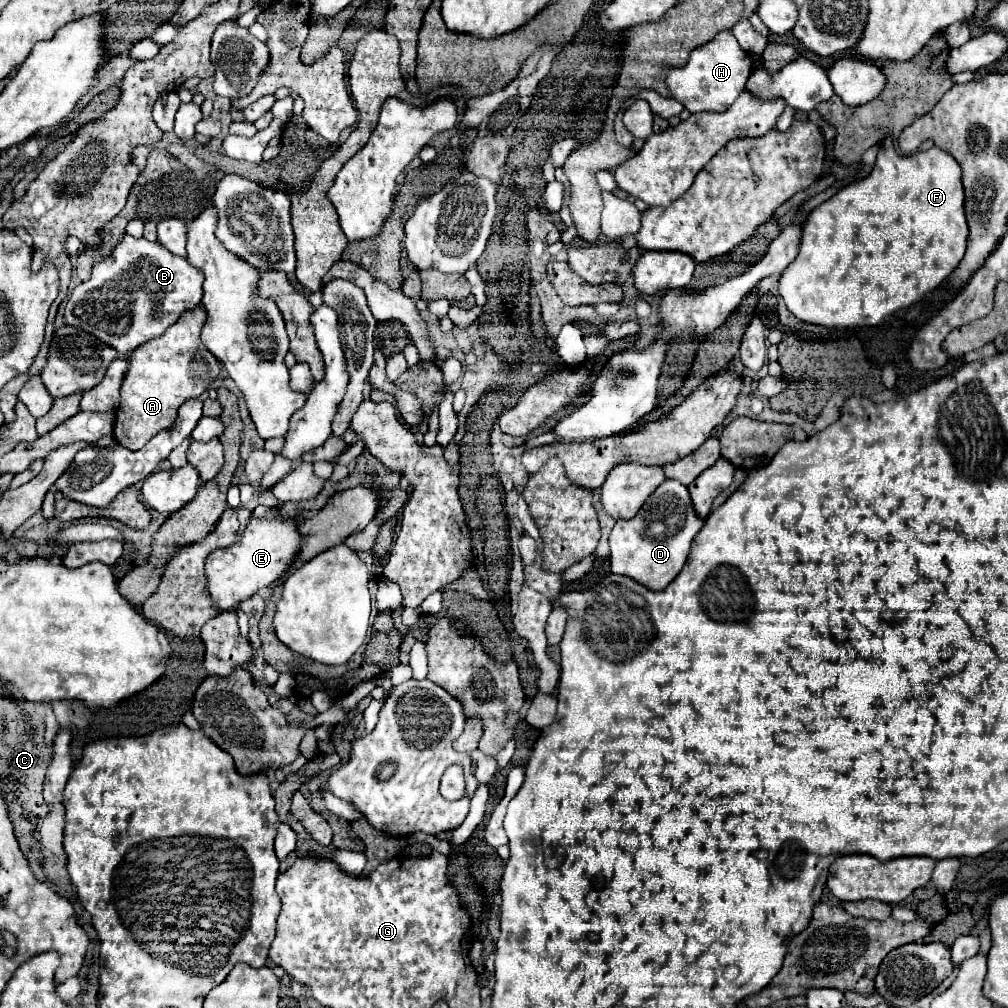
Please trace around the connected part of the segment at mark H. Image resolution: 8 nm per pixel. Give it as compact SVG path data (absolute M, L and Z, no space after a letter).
M720 31L712 41L692 49L686 65L682 67L664 65L662 71L664 71L664 83L668 91L690 113L700 113L700 111L720 113L728 109L736 101L736 97L744 91L752 67L754 67L752 57L738 45L732 31Z

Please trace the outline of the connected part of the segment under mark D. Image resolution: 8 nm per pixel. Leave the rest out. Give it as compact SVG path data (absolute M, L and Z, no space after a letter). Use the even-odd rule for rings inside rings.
M666 479L650 497L648 503L644 503L644 507L638 511L638 515L634 515L630 521L616 521L614 529L610 531L610 565L612 565L612 573L618 575L626 575L636 579L638 583L660 591L664 589L682 569L682 565L686 563L686 557L690 553L690 543L694 539L694 535L702 529L704 519L700 519L692 507L692 497L688 495L688 487L682 483L676 483L674 479Z

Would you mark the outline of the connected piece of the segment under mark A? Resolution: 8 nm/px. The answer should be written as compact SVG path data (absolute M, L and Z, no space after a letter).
M194 307L180 315L180 319L164 331L164 335L150 339L144 347L136 347L128 357L128 371L120 387L120 405L116 409L114 439L132 451L144 447L154 435L172 427L178 407L196 395L202 395L212 381L218 379L222 363L202 345L200 331L206 321L206 311Z

